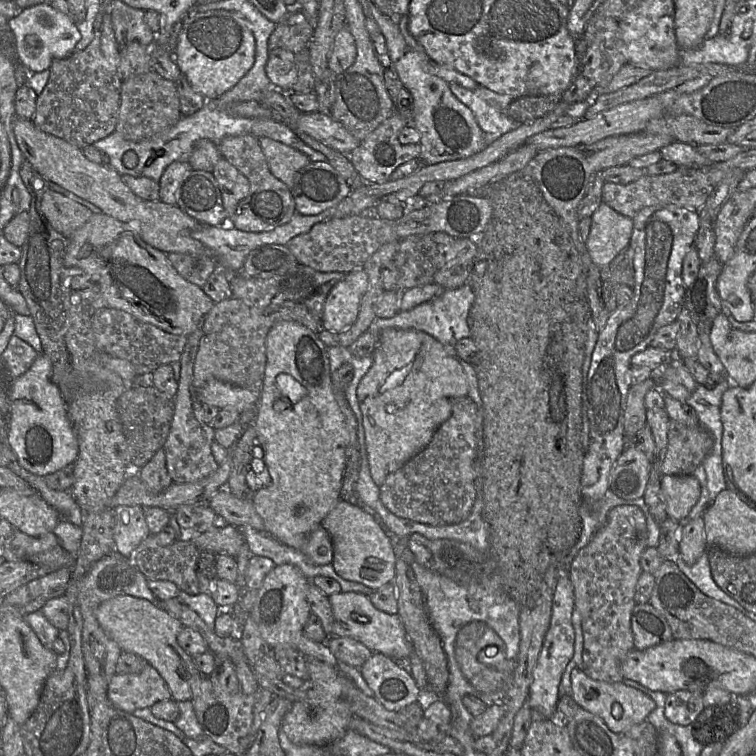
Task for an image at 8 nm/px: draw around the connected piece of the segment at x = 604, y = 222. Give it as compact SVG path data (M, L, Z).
M601 202L591 215L591 228L586 241L590 257L599 270L629 246L632 231L633 219Z

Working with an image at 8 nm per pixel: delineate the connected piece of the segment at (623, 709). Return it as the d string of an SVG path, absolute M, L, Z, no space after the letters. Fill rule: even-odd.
M581 668L571 672L571 696L579 706L599 716L615 733L628 730L635 724L647 720L655 709L655 701L644 692L627 686L623 682L603 682L590 678Z

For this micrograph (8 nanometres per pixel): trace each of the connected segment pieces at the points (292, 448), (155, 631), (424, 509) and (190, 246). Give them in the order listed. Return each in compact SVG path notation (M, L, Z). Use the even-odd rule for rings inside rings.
M294 321L277 322L266 337L267 362L257 403L255 429L264 450L263 460L268 468L270 483L257 490L253 503L264 521L265 532L298 550L341 500L347 464L349 432L335 397L327 348L316 333Z
M126 594L102 602L96 610L96 618L122 651L142 657L160 673L175 701L192 699L192 683L202 674L194 658L178 644L177 637L183 625L177 618L152 601Z
M469 397L452 400L450 417L434 433L430 443L379 487L383 505L394 515L432 526L463 522L476 499L475 479L479 461L475 434L477 406Z
M15 116L13 132L25 160L42 178L94 204L104 214L136 227L142 239L150 246L165 253L212 256L204 244L191 236L194 230L204 224L186 214L177 205L138 197L123 182L121 175L109 165L89 161L82 149L39 130L31 120Z

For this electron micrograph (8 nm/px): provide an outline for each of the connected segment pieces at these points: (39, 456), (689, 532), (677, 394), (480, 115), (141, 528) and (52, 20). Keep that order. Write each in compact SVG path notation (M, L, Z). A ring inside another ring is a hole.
M40 353L31 367L16 378L9 389L11 410L8 415L7 439L19 464L33 474L47 476L73 465L79 454L79 441L68 417L66 402L52 381L51 360Z
M702 516L681 525L678 553L687 565L693 565L706 549L707 543Z
M678 357L652 369L650 379L663 395L669 395L681 402L686 401L698 386Z
M449 83L449 87L451 92L472 110L483 132L485 146L522 124L507 114L507 108L514 97L482 85L468 89L457 83Z
M118 506L115 515L115 550L131 558L138 545L150 535L144 508L141 506Z
M37 4L25 9L8 21L15 41L17 59L27 70L42 72L49 70L55 59L71 55L81 34L71 17L56 10L51 4Z

